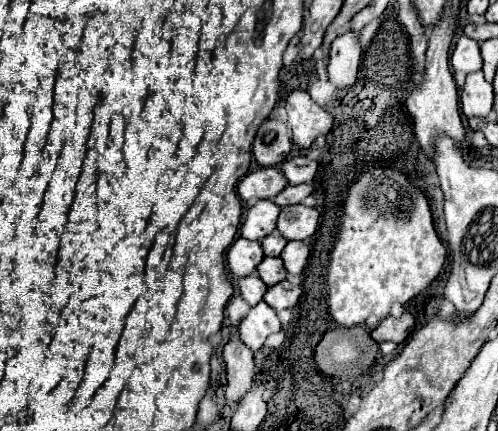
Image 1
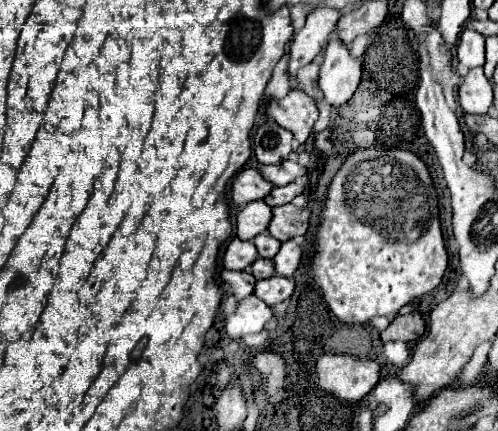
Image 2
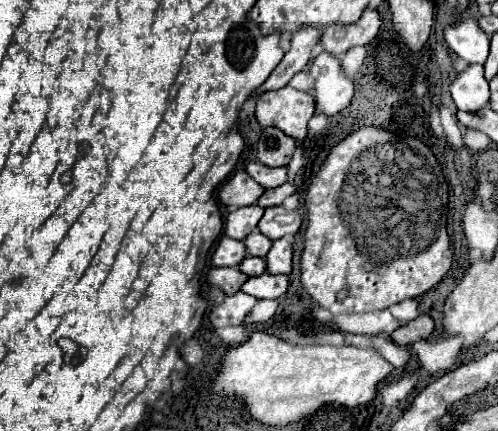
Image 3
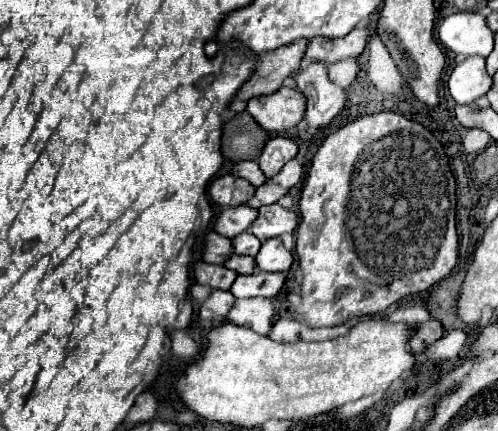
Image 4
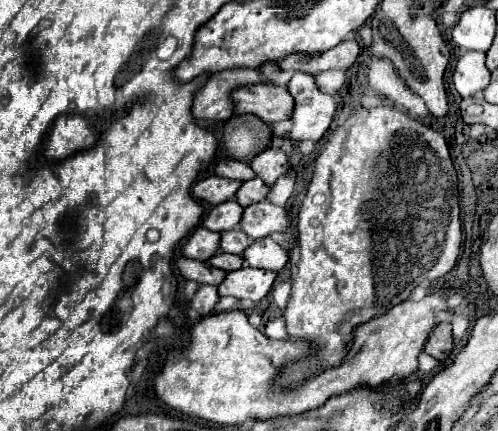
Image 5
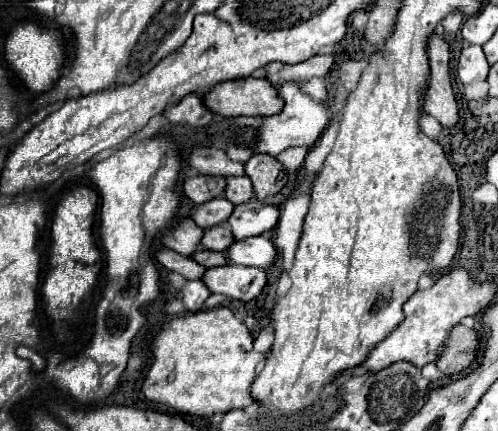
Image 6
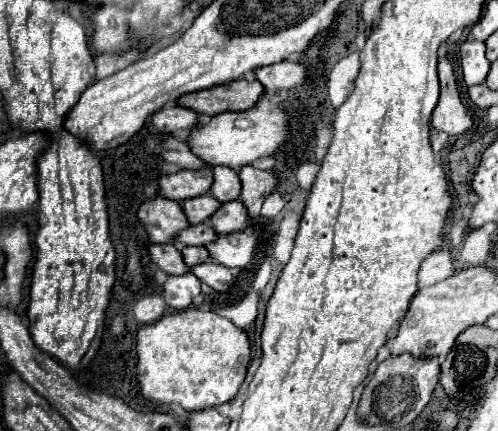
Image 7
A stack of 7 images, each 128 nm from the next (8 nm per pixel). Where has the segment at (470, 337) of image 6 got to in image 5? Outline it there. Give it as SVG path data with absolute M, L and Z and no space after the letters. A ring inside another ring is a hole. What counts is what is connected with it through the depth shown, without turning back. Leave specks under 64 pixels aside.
M440 322L432 330L432 336L428 336L424 352L438 360L444 360L448 356L450 348L452 348L452 326L450 326L450 322Z

